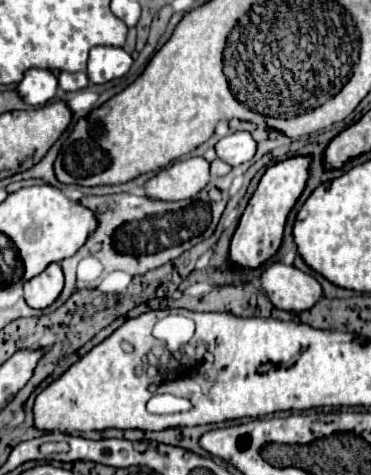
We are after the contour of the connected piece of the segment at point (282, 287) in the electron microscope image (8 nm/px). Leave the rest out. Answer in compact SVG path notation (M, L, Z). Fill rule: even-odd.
M272 263L260 281L270 301L284 311L308 311L324 297L322 285L294 265Z

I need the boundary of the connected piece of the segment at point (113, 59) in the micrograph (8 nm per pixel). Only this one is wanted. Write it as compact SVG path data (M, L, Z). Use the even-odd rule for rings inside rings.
M100 45L90 51L88 59L88 79L92 83L108 83L128 73L132 67L132 57L120 47Z

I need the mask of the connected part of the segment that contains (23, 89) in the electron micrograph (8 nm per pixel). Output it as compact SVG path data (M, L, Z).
M30 69L30 73L26 73L26 77L18 85L18 93L22 95L22 99L34 107L52 101L56 91L58 91L58 79L48 69Z

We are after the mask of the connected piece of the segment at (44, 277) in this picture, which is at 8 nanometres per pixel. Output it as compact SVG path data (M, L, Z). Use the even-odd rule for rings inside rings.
M58 263L48 265L40 275L24 283L24 299L32 309L50 307L62 293L64 273Z

